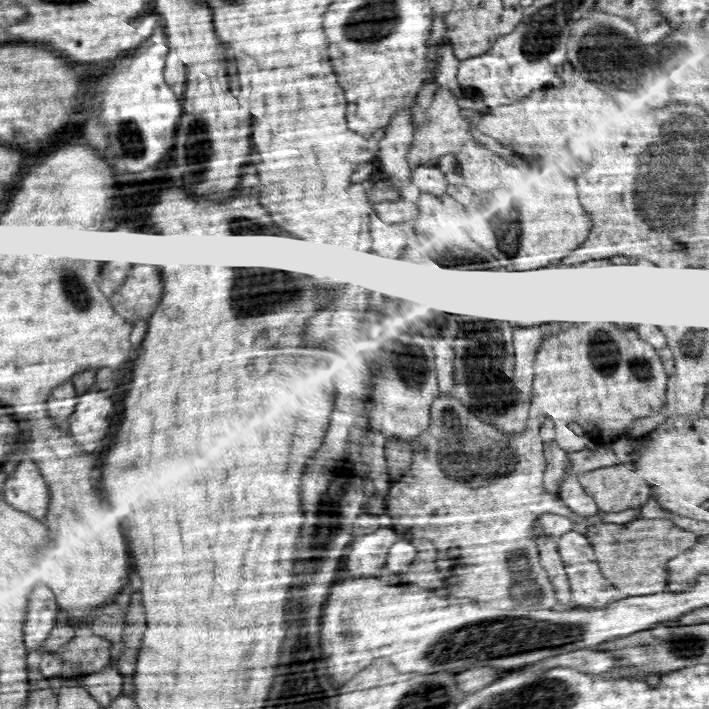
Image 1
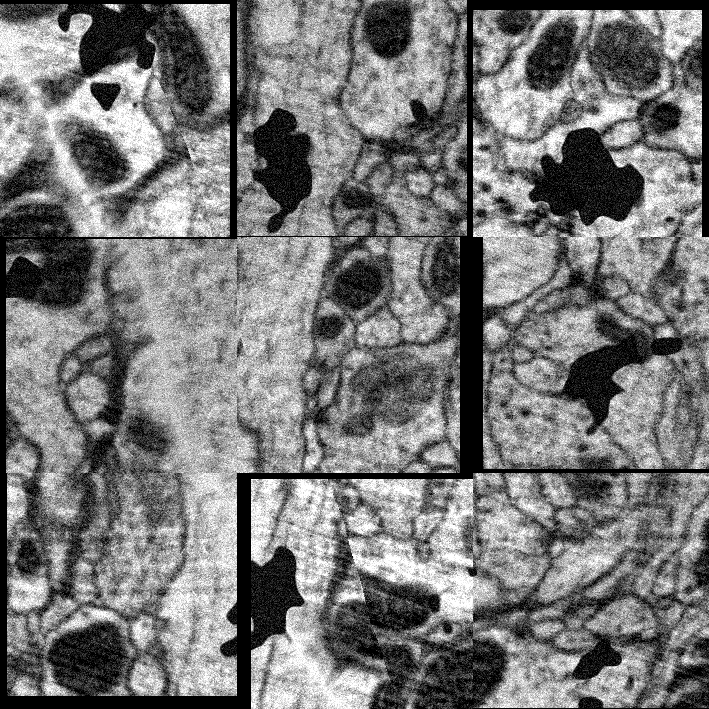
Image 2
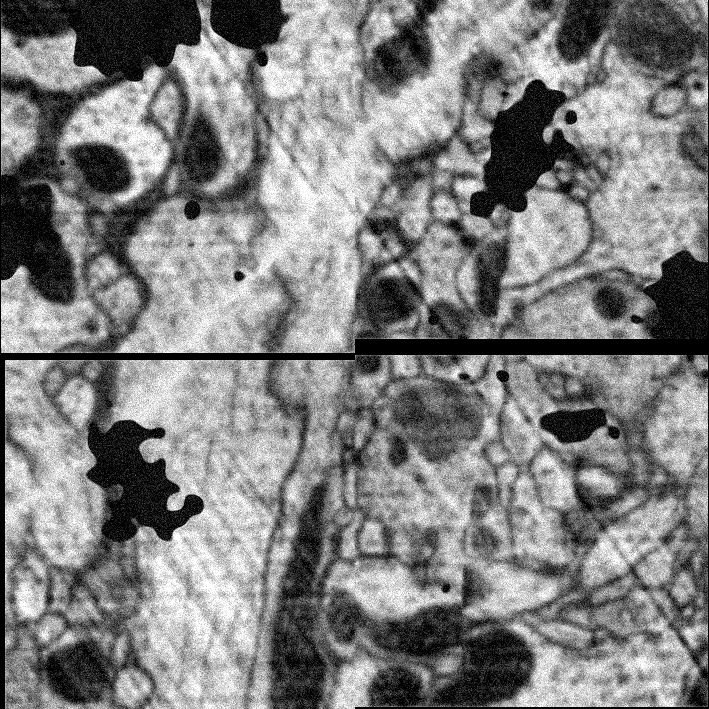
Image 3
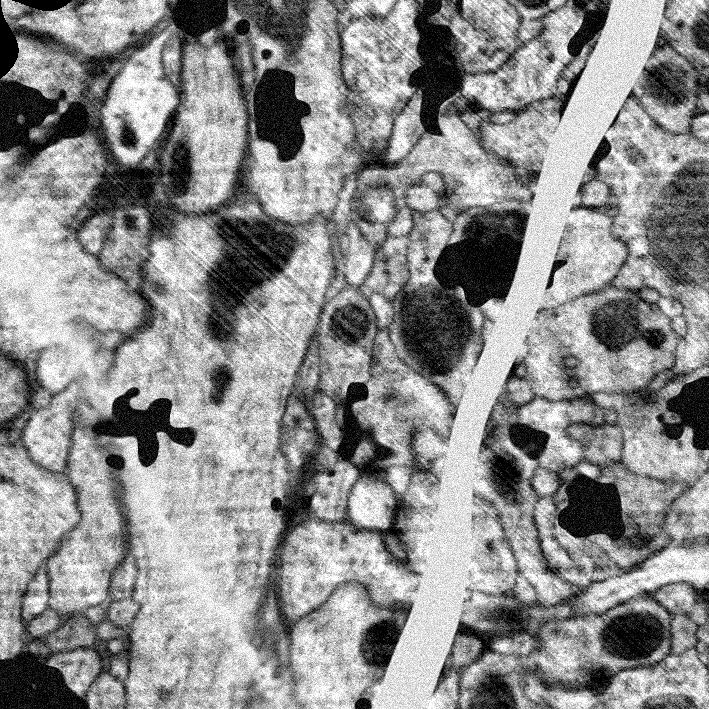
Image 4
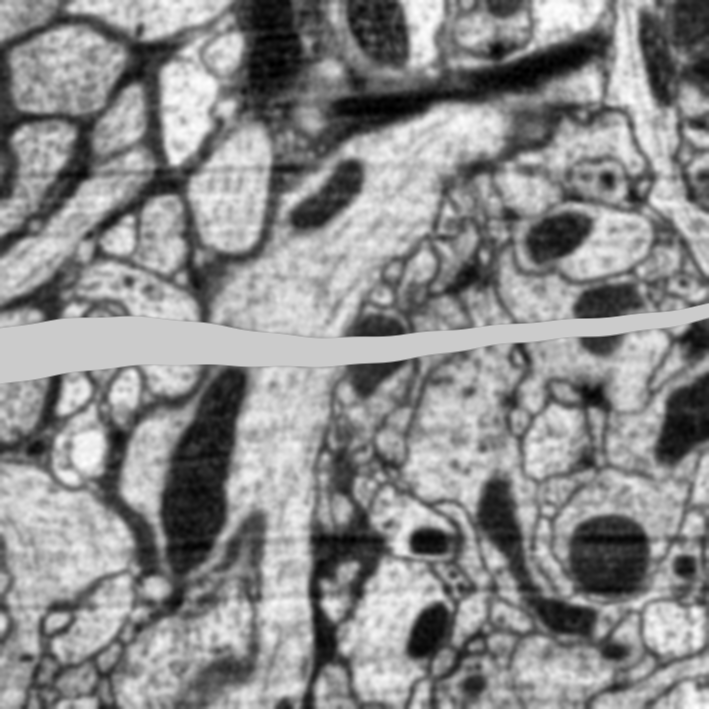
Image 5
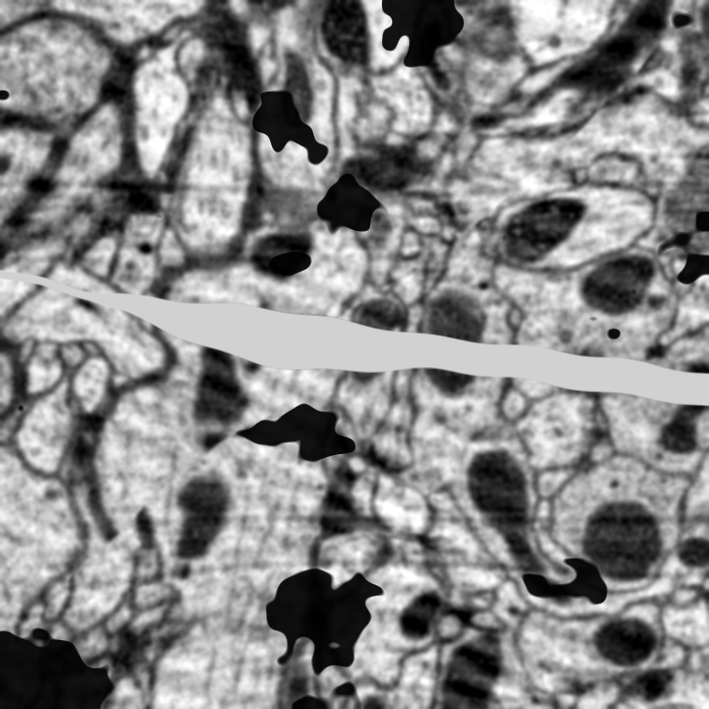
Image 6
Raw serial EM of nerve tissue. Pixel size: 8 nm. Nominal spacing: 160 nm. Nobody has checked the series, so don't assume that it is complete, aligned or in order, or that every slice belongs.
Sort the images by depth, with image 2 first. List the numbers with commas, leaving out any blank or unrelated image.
2, 3, 1, 4, 6, 5

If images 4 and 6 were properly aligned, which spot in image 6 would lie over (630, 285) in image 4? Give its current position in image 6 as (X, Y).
(636, 256)

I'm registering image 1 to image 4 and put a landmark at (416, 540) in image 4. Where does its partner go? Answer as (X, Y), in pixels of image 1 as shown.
(472, 587)

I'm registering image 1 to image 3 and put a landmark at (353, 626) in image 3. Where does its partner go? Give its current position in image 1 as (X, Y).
(359, 651)

